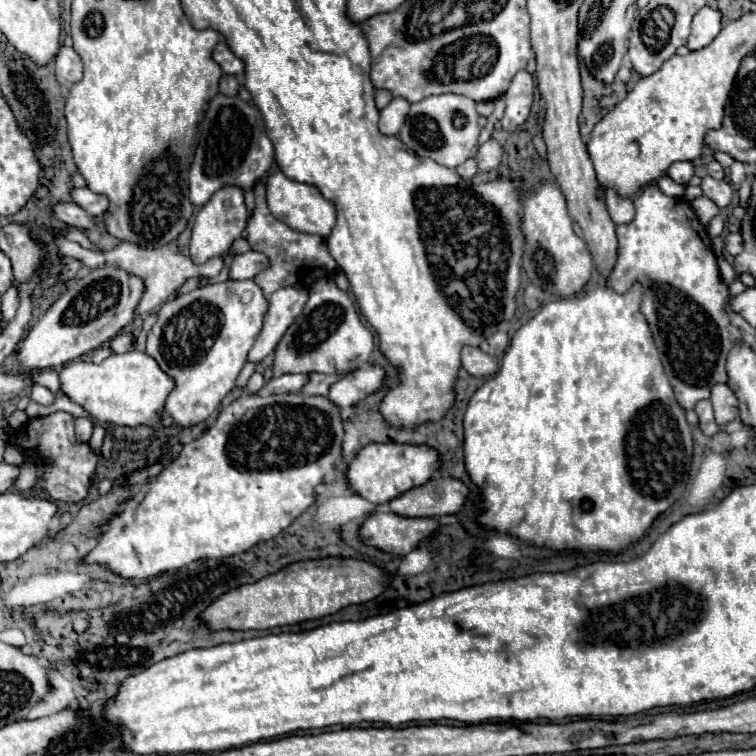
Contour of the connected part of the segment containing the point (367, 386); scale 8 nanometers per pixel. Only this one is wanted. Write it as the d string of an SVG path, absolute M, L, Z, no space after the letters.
M382 366L358 368L352 374L348 374L346 378L332 384L328 398L340 408L348 408L348 406L364 400L366 396L378 392L384 386L384 378L386 378L386 372Z

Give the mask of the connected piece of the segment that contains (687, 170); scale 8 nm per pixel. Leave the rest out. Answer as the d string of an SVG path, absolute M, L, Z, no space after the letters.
M674 162L666 174L678 184L688 184L690 178L694 176L694 164L692 162Z

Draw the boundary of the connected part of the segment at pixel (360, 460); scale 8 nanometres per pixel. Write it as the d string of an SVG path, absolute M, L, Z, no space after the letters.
M368 444L366 448L362 448L358 452L358 456L350 464L346 476L348 476L354 492L364 496L372 504L386 504L416 486L424 486L434 476L434 472L440 470L440 466L442 466L440 454L438 454L438 450L434 450L430 446Z

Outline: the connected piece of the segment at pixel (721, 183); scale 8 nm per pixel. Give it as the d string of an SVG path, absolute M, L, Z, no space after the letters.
M706 176L700 188L704 190L704 196L710 198L718 208L726 208L734 198L734 192L726 180L716 180L712 176Z

